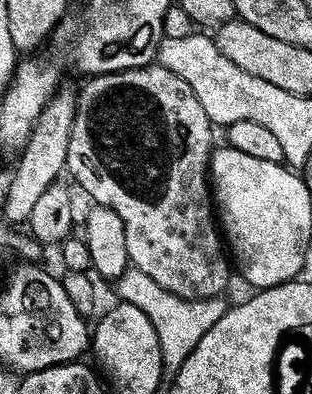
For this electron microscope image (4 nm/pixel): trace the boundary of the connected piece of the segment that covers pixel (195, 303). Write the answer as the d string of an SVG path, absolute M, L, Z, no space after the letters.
M128 269L119 276L116 286L118 286L117 298L121 302L136 305L136 309L140 309L140 313L144 313L148 321L152 321L156 337L160 341L162 362L165 370L170 373L177 371L178 366L188 357L188 353L196 349L200 337L204 337L204 333L208 333L208 329L212 329L212 325L216 325L216 321L220 321L220 317L224 317L228 309L228 303L225 303L225 298L222 297L213 299L176 297L174 293L168 293L168 289L160 289L160 285L156 285L156 281L148 277L148 273L140 273L133 269Z

